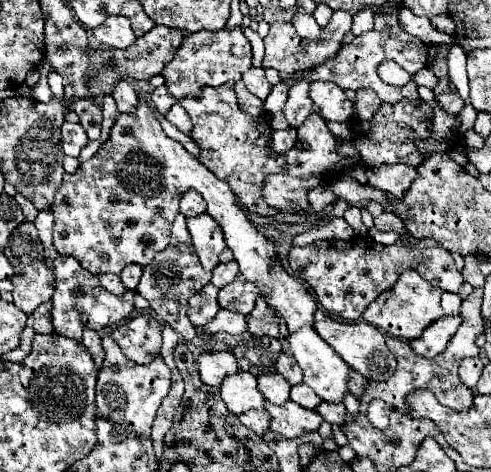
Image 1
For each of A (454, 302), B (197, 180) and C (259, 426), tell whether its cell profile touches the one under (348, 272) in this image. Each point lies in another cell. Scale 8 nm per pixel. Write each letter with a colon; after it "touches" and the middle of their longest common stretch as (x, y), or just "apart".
A: touches (450, 292)
B: touches (300, 280)
C: apart

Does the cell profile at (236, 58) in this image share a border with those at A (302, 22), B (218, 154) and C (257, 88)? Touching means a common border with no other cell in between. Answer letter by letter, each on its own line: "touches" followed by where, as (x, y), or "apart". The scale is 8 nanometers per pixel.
A: apart
B: touches (207, 87)
C: touches (245, 71)

